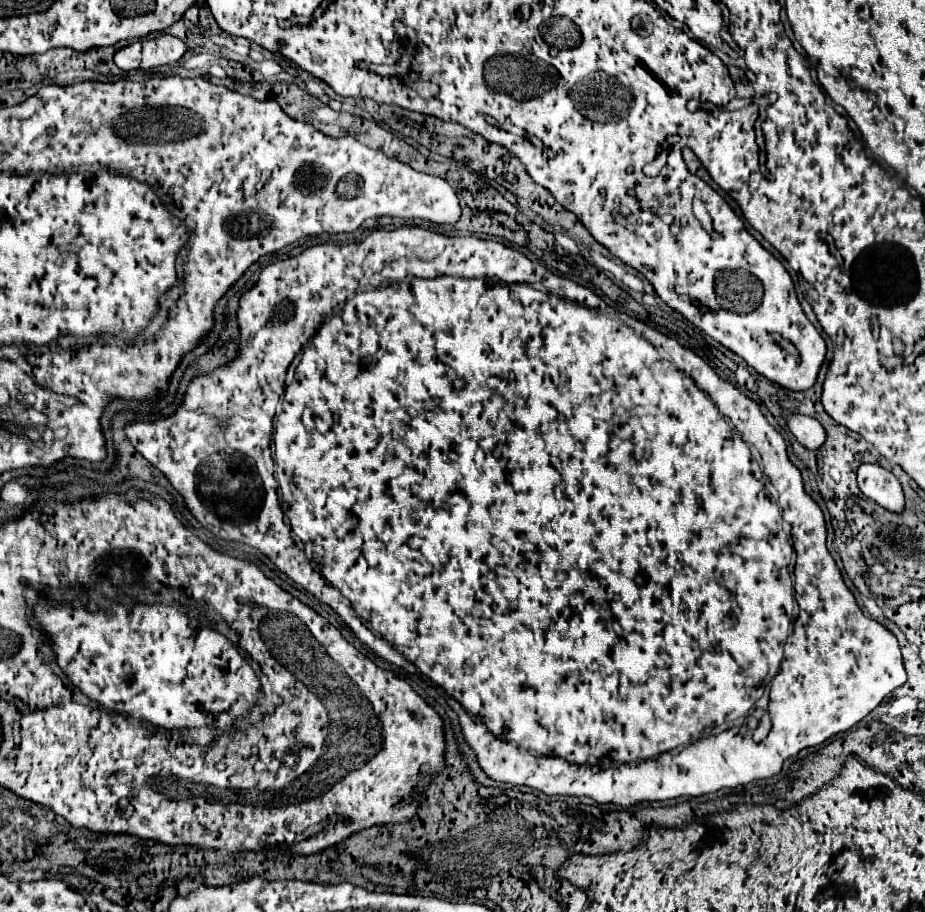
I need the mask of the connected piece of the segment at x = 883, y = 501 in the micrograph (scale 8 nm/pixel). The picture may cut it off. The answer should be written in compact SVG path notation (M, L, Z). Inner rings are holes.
M862 464L858 468L858 488L860 492L882 506L884 510L902 514L904 512L904 492L898 478L882 468L880 464Z

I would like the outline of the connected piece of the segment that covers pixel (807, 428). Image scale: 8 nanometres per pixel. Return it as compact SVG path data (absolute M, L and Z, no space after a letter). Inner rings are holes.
M792 414L786 418L790 432L796 436L796 440L808 448L808 450L816 450L824 444L826 440L826 432L822 428L822 424L812 418L812 416L804 416L804 414Z

